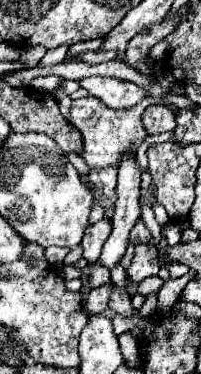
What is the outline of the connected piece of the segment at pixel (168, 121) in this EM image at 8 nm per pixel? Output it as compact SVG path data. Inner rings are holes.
M151 105L143 113L143 127L147 129L149 135L161 133L161 131L171 131L175 129L175 115L171 113L169 107L163 105Z

